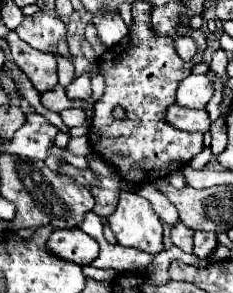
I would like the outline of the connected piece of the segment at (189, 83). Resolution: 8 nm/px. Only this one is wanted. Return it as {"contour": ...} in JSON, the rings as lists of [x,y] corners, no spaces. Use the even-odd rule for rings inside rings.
{"contour":[[[204,75],[186,77],[176,93],[176,103],[188,109],[206,109],[214,95],[214,83]]]}

